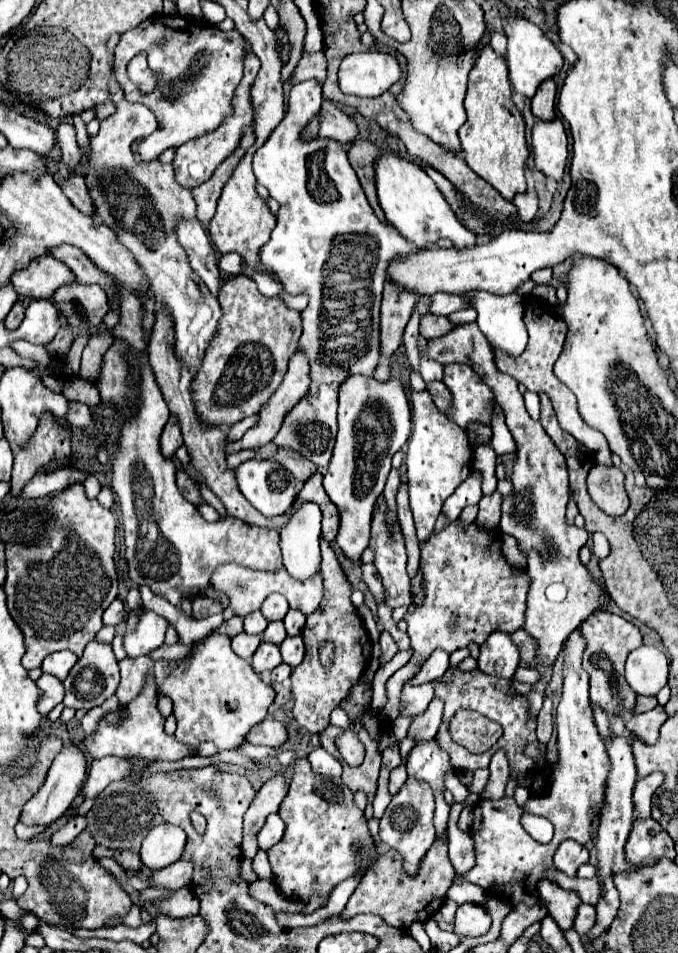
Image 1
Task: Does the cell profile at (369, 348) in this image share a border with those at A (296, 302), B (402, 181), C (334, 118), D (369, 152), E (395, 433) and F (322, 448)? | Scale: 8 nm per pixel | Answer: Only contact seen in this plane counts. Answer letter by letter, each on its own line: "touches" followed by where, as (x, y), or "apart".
A: touches (299, 293)
B: touches (401, 234)
C: touches (333, 140)
D: touches (362, 188)
E: touches (354, 373)
F: touches (326, 383)

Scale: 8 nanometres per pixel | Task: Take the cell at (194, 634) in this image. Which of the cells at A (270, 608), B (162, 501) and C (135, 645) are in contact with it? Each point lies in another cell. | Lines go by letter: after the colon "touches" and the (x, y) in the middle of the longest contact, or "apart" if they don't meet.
A: apart
B: touches (157, 595)
C: touches (157, 613)

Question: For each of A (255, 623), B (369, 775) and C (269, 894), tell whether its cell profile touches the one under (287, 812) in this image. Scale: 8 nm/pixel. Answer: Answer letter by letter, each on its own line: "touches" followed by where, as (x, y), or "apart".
A: apart
B: touches (346, 784)
C: touches (284, 896)

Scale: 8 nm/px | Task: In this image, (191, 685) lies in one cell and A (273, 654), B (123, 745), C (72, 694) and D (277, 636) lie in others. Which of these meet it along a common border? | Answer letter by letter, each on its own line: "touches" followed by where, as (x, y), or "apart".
A: touches (253, 668)
B: touches (143, 689)
C: touches (120, 677)
D: apart

